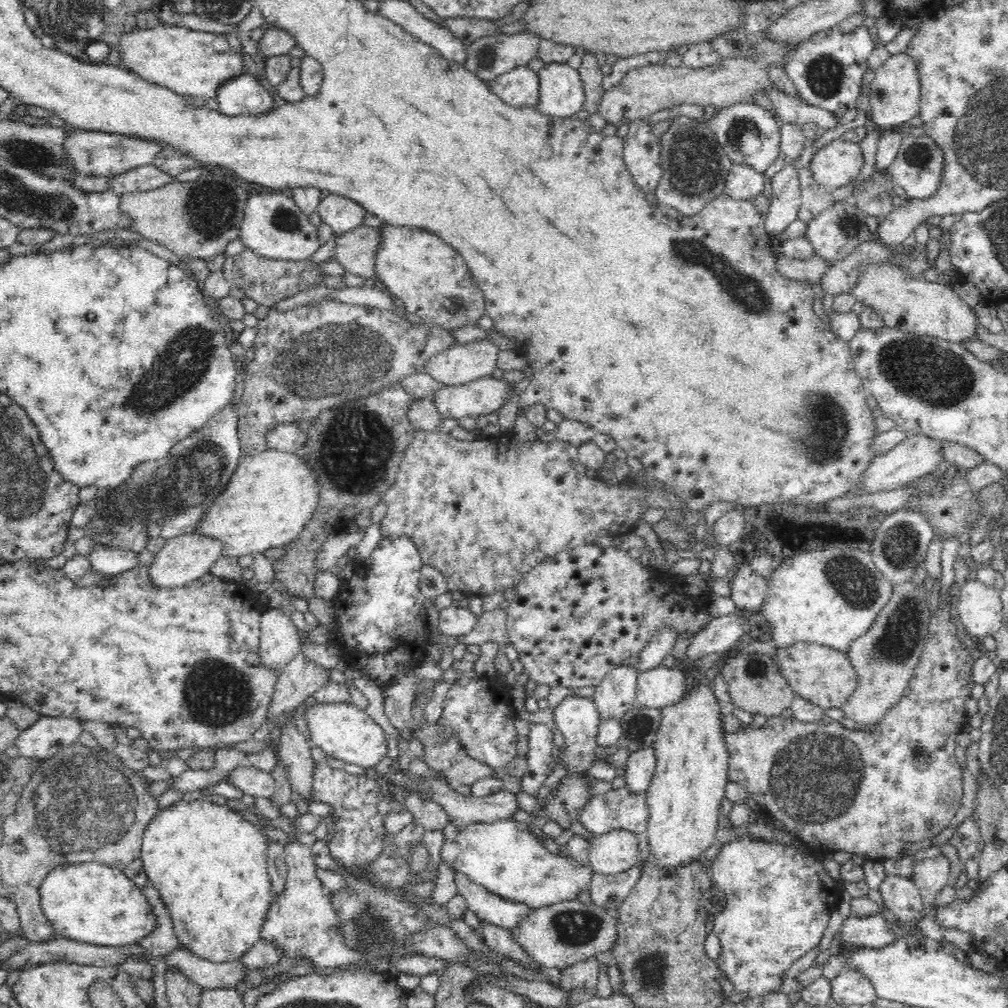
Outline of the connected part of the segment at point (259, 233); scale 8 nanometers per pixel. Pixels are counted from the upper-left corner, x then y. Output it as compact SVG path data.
M252 192L247 200L243 233L240 238L248 249L269 259L281 261L306 261L322 245L320 228L312 226L310 217L300 210L295 199L281 192Z

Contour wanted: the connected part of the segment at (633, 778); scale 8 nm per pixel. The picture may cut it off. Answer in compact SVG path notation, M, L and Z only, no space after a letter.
M649 746L633 752L625 764L625 786L631 793L646 794L657 768L655 748Z

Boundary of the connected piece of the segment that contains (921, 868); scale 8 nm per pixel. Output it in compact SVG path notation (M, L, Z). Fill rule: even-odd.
M941 854L935 858L917 861L910 879L920 889L923 901L930 907L934 903L936 894L946 886L948 876L950 876L950 860Z

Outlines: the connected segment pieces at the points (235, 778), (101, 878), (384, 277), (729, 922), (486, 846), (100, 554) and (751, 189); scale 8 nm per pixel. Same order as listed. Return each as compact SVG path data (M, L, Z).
M252 766L238 767L227 776L228 781L244 794L269 799L276 792L275 778L270 772L262 772Z
M100 862L84 863L83 865L62 865L43 880L40 887L41 906L43 913L54 927L56 936L70 940L90 943L98 946L136 945L157 927L156 915L146 896L124 871L106 866Z
M383 224L380 228L384 231L384 235L381 247L377 250L375 274L389 292L399 300L404 311L420 316L423 324L436 325L449 331L464 325L476 325L476 322L486 314L485 294L476 279L471 276L471 272L468 272L464 258L452 246L448 246L439 236L423 229Z
M738 837L722 845L718 851L716 858L707 864L711 884L724 892L727 898L723 909L712 922L712 932L721 944L719 957L715 961L723 974L734 983L738 993L750 997L780 990L780 982L788 968L820 944L830 922L830 914L842 898L844 888L828 874L821 856L802 853L775 841Z
M514 818L500 819L493 823L472 823L464 830L458 831L458 827L448 822L443 827L444 845L441 857L444 862L453 868L455 872L465 874L468 879L477 885L483 886L490 892L502 898L513 899L527 903L534 909L552 906L559 902L576 899L578 894L587 894L588 882L592 878L591 865L582 867L568 856L554 855L530 829L526 823L516 821Z
M96 544L88 556L92 560L92 567L106 577L137 568L139 565L136 555L137 553L132 550Z
M732 164L723 192L736 200L754 198L764 192L765 175L745 164Z

